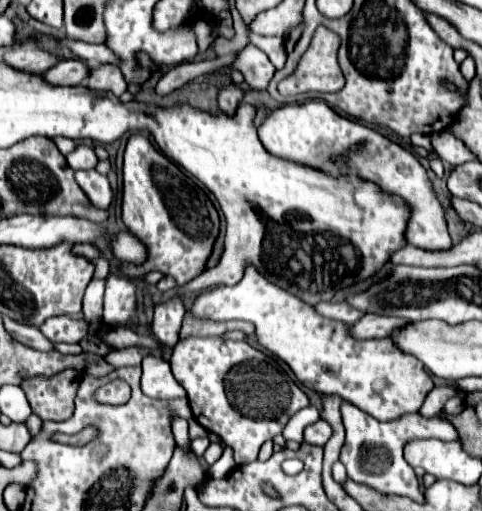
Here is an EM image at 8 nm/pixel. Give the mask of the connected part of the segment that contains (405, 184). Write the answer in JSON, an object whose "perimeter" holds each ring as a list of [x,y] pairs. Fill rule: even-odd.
{"perimeter":[[[311,99],[305,103],[283,105],[271,111],[259,127],[259,139],[263,147],[279,159],[301,163],[305,167],[315,167],[331,177],[353,175],[357,179],[379,185],[381,191],[389,195],[401,197],[411,209],[411,217],[405,227],[407,243],[423,249],[451,247],[443,205],[419,159],[411,151],[389,141],[371,127],[337,115],[325,101]]]}

